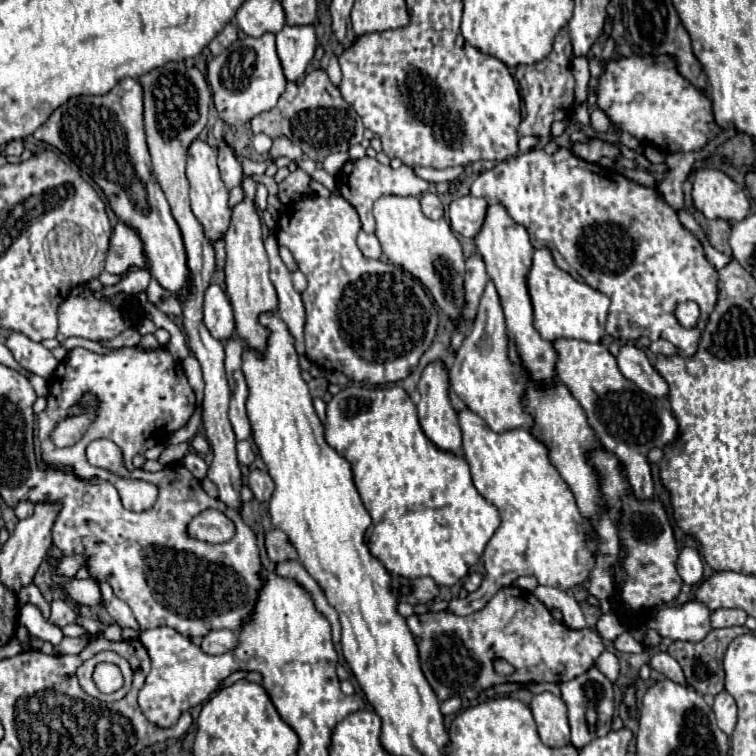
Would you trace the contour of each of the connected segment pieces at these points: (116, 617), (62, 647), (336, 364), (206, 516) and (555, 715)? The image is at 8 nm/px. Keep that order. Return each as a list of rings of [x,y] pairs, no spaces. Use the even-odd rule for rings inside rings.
[[[102,584],[102,596],[104,596],[104,602],[106,602],[108,614],[112,616],[112,620],[114,620],[120,628],[132,628],[132,630],[140,632],[140,626],[136,624],[136,618],[134,618],[132,610],[128,608],[126,602],[114,598],[112,588],[110,588],[108,584]]]
[[[78,636],[78,638],[64,638],[58,646],[56,652],[58,654],[78,654],[84,646],[86,646],[88,638],[86,636]]]
[[[310,194],[284,208],[278,220],[276,238],[278,244],[292,252],[298,268],[308,278],[308,288],[302,292],[302,300],[306,306],[306,356],[310,362],[324,370],[342,370],[356,382],[382,386],[404,380],[418,366],[420,356],[436,336],[438,314],[426,290],[418,280],[414,280],[414,276],[410,276],[410,272],[404,272],[390,262],[384,264],[380,260],[366,258],[358,250],[358,230],[358,212],[350,202],[346,202],[342,196],[320,198]]]
[[[206,510],[190,522],[188,532],[190,532],[190,536],[194,536],[198,540],[218,544],[218,542],[226,542],[226,540],[230,540],[230,536],[234,536],[234,524],[230,524],[230,520],[226,520],[226,516],[222,512]]]
[[[542,692],[532,698],[530,708],[538,724],[538,734],[546,746],[562,748],[570,744],[566,704],[562,702],[562,698],[550,692]]]

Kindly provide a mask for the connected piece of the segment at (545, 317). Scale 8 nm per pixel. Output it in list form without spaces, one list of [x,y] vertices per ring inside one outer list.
[[[548,248],[534,252],[532,268],[528,274],[528,290],[534,306],[534,326],[544,340],[556,342],[558,338],[578,338],[586,342],[600,342],[604,338],[610,298],[560,270],[554,264]]]

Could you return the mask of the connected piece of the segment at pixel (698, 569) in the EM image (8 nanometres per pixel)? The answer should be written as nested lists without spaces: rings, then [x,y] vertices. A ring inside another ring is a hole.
[[[684,548],[678,556],[678,564],[676,564],[676,570],[680,574],[680,578],[686,582],[686,584],[696,584],[702,580],[702,558],[698,554],[698,550],[694,548]]]

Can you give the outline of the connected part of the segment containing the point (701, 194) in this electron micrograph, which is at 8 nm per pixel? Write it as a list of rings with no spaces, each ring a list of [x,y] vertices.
[[[700,168],[694,174],[692,198],[694,206],[706,218],[738,222],[744,220],[750,212],[750,200],[744,188],[716,168]]]

